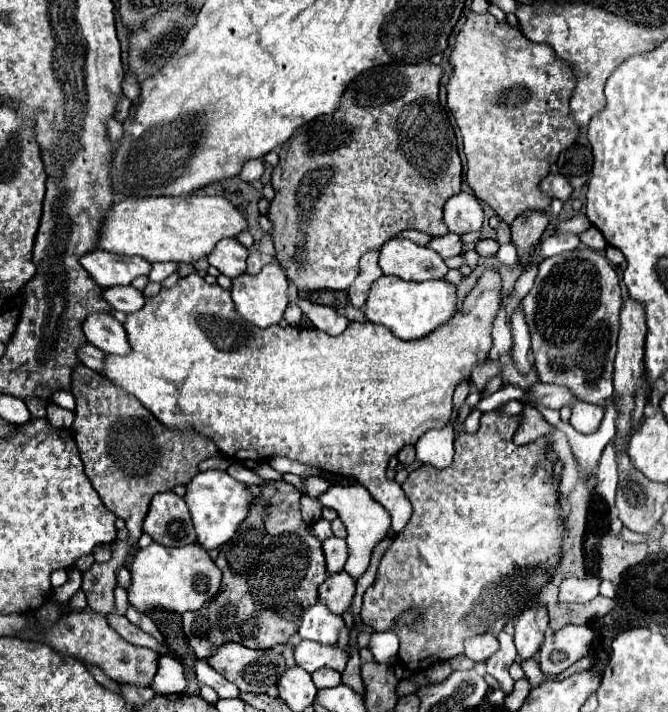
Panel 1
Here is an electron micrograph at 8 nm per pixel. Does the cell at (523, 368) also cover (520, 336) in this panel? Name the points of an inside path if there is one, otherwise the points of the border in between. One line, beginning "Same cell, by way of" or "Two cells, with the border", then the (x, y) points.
Same cell, by way of (522, 352)

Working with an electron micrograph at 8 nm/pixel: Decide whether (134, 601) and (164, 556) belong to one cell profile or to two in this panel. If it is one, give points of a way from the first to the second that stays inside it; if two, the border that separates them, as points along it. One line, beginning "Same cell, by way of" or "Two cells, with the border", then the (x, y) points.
Same cell, by way of (138, 578)

